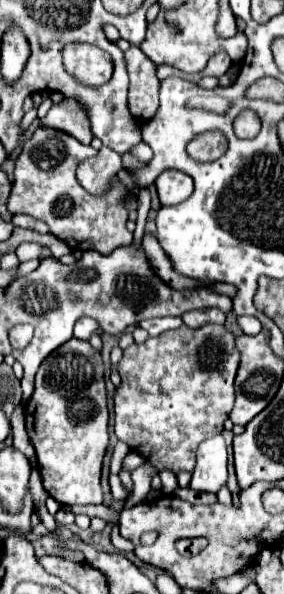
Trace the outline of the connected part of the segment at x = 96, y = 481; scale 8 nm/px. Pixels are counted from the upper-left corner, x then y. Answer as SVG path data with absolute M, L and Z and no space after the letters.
M72 338L40 364L34 394L26 404L26 420L46 492L66 506L100 504L100 470L108 446L108 402L102 356L90 342Z

